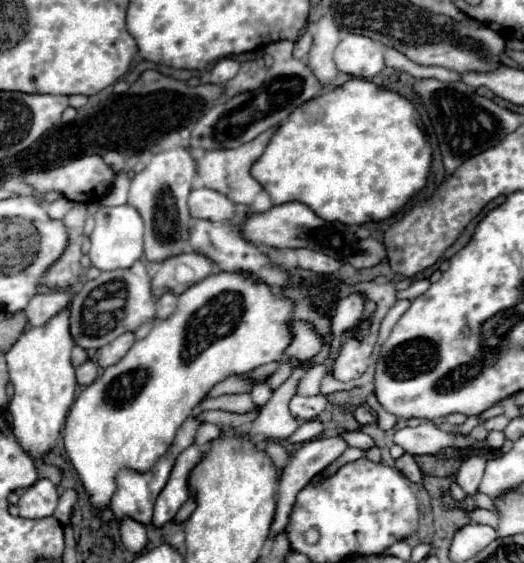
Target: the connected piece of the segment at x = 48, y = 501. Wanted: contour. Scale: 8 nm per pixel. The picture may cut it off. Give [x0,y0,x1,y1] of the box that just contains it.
[18,480,58,518]

